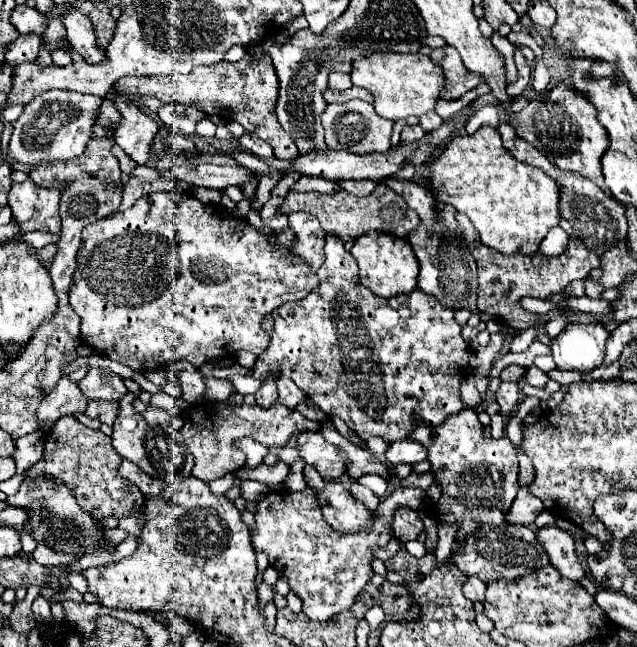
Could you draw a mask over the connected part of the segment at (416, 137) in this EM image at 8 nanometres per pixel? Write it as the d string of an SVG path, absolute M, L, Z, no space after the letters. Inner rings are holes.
M414 125L414 127L404 127L402 133L400 133L400 143L416 143L424 137L426 133L422 131L420 125Z

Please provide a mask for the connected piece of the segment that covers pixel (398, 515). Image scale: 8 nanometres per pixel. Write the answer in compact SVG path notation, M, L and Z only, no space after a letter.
M402 507L402 511L396 511L392 527L394 527L396 537L400 537L402 543L408 543L408 541L416 539L416 535L424 529L420 513L412 507Z

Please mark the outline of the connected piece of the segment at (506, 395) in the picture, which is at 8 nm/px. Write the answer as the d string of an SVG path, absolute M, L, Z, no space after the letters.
M502 383L500 389L496 391L496 401L500 405L500 415L510 417L518 405L518 395L520 387L516 383Z

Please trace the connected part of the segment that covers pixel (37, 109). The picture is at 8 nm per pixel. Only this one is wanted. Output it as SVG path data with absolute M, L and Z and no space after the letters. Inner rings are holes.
M46 91L34 97L24 113L14 123L12 139L10 139L10 155L28 167L56 161L70 161L80 157L88 141L94 137L94 125L98 119L98 109L102 105L102 97L92 97L76 91Z

